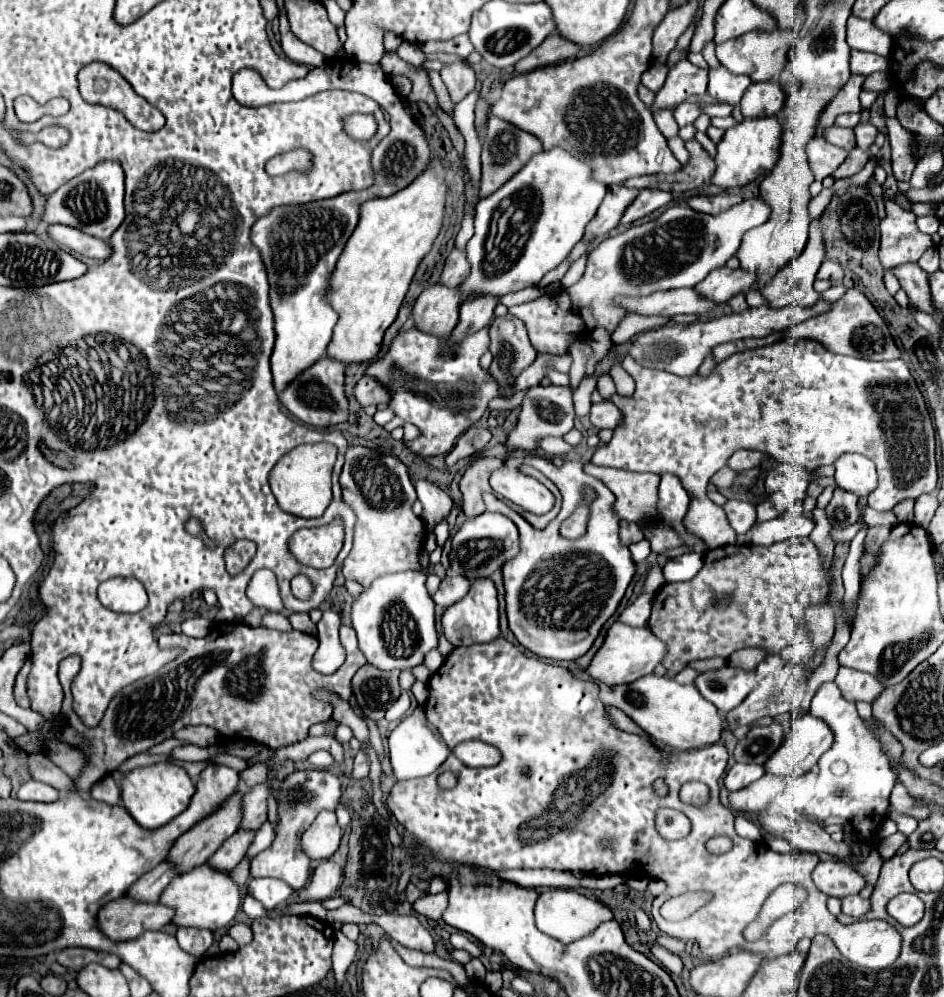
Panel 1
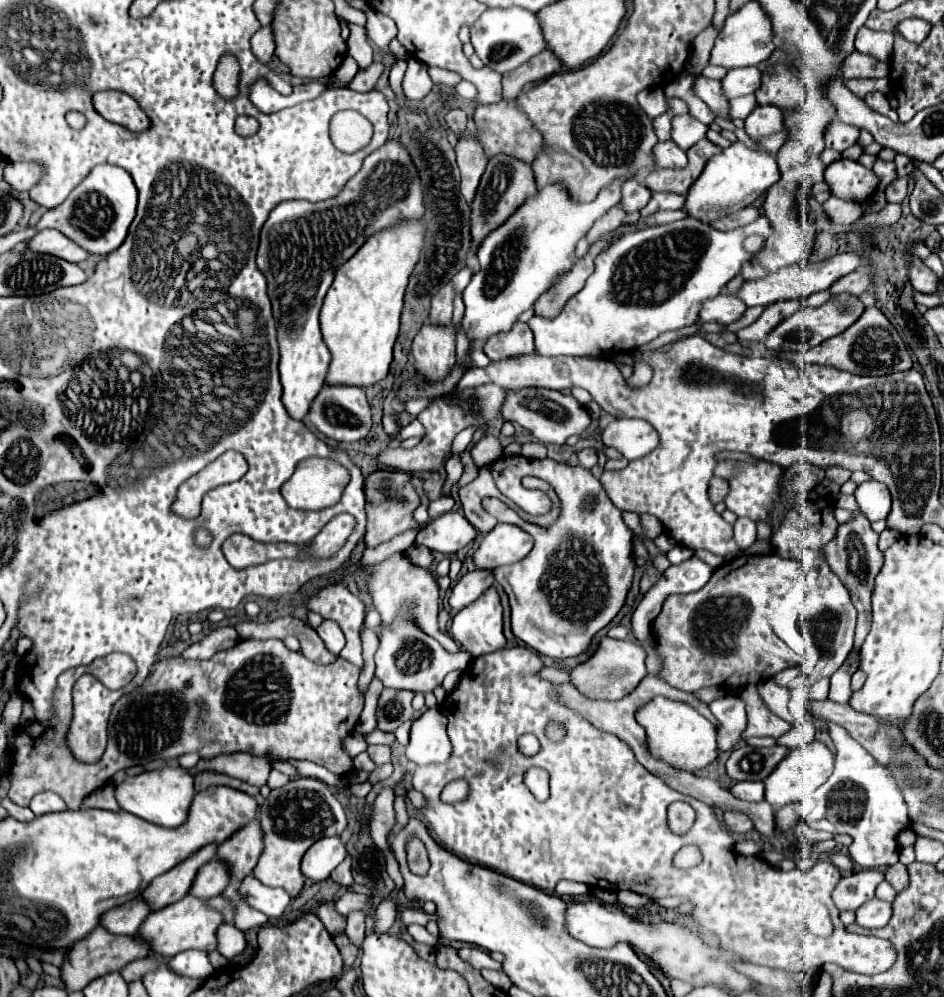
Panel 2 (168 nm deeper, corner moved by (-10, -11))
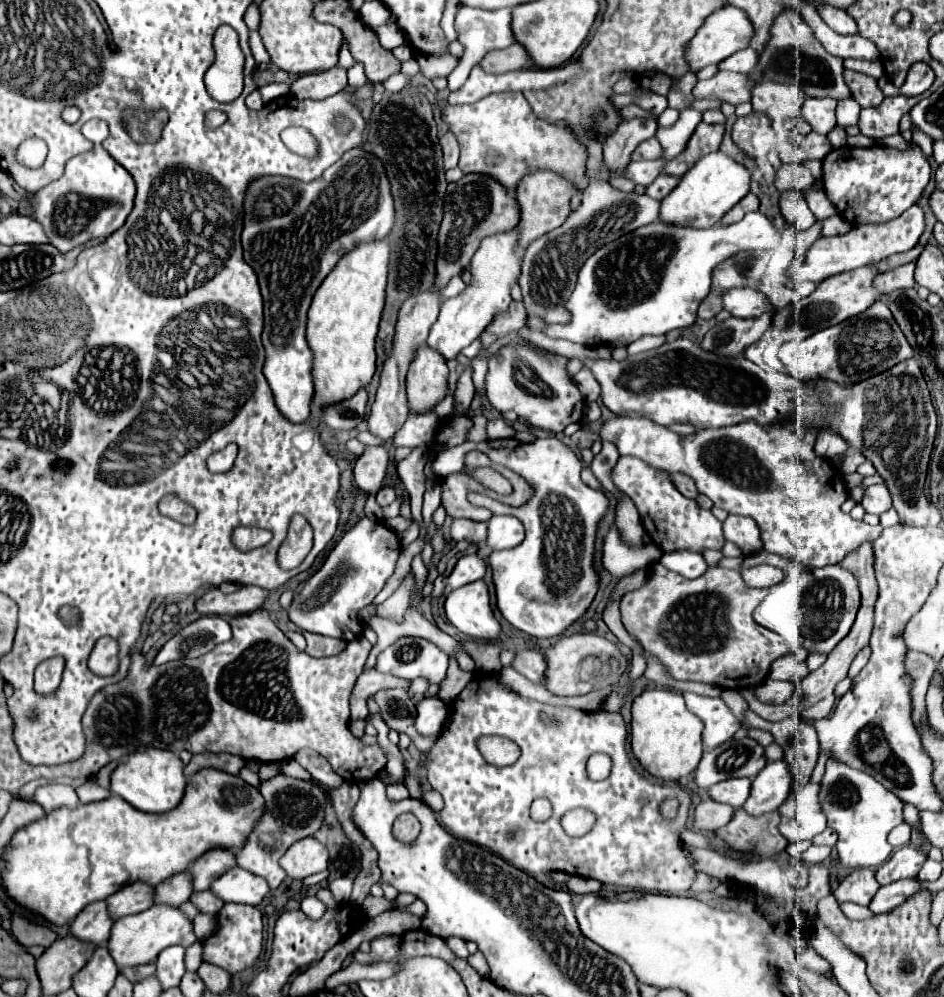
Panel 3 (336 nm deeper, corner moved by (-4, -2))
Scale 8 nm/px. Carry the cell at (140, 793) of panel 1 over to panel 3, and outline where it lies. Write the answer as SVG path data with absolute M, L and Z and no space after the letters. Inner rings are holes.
M143 749L133 751L127 761L119 763L117 769L111 775L111 791L119 797L123 797L127 803L131 803L139 811L147 813L165 813L179 805L183 793L185 793L185 775L183 775L183 763L181 759L165 749Z

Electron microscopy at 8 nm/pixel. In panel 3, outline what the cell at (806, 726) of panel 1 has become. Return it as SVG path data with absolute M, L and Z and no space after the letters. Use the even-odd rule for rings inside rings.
M785 761L767 763L767 767L763 767L763 771L759 771L757 777L753 779L751 795L743 805L743 809L755 817L779 809L779 805L791 793L793 787L791 779L793 775Z

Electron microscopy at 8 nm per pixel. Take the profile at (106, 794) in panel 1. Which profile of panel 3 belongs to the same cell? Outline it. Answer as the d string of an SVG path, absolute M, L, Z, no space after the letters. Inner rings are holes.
M87 781L85 785L77 787L77 795L79 795L79 801L81 803L95 803L95 801L103 801L109 797L109 791L99 787L97 783L93 781Z

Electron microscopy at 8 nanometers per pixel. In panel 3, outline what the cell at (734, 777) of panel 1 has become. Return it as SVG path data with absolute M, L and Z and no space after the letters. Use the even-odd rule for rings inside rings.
M727 779L723 783L709 787L709 797L717 803L725 803L731 805L733 809L739 809L747 801L749 789L751 789L749 779Z

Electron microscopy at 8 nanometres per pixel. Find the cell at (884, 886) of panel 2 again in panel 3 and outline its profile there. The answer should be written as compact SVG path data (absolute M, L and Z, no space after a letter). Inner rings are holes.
M905 845L897 851L893 851L893 855L875 869L875 877L881 885L905 879L905 877L917 877L919 869L923 867L923 863L927 861L927 855L911 845Z

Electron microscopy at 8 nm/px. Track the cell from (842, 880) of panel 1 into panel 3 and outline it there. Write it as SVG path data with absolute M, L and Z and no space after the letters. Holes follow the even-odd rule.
M855 869L839 883L839 887L833 891L833 895L839 903L851 901L851 903L867 907L871 903L871 899L875 897L875 893L879 891L879 887L881 885L877 883L873 869Z

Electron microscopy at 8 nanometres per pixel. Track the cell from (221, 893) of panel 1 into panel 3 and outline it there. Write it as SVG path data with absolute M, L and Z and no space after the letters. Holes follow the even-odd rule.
M153 905L147 911L117 919L111 927L111 937L109 937L107 949L111 951L111 957L115 959L115 965L121 971L123 967L137 967L143 963L153 963L157 959L157 955L169 945L189 947L195 941L197 941L197 937L193 933L193 923L177 907Z

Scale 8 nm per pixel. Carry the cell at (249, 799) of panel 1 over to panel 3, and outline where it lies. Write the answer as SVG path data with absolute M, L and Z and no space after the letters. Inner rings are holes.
M225 849L207 851L189 867L191 879L195 879L195 893L209 889L209 885L231 867L235 867L235 855L231 851Z

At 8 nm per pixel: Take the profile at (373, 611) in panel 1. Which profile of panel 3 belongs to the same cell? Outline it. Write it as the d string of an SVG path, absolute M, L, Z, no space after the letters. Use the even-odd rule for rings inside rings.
M403 637L387 647L377 661L377 671L391 673L403 679L427 677L431 683L441 683L447 675L449 657L433 643L417 637Z

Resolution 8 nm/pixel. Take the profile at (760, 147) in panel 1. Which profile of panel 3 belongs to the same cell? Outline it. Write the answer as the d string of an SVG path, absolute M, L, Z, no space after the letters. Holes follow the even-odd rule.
M721 151L709 153L699 159L679 181L679 185L661 199L659 221L663 223L683 223L683 227L711 227L721 221L721 217L737 205L749 193L749 179L751 173L743 165L735 163Z

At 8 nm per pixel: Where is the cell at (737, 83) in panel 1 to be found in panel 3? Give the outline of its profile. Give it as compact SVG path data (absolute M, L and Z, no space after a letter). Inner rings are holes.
M751 47L739 49L727 59L719 63L721 71L735 71L735 73L751 73L757 67L757 51L751 51Z

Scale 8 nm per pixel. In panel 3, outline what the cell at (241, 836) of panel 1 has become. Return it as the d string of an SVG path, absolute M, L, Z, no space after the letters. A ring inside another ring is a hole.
M179 873L173 875L169 879L165 879L163 883L155 885L155 903L169 903L169 905L181 905L185 901L189 901L193 893L191 887L191 879L189 873Z

